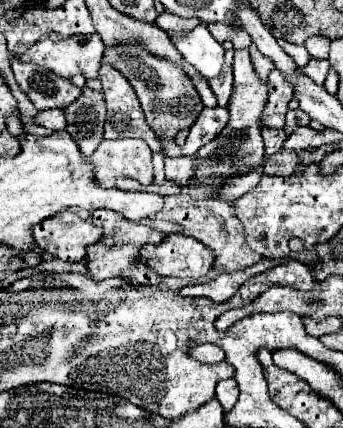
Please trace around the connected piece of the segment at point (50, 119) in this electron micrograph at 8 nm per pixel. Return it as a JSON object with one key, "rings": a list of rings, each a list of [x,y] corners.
{"rings":[[[54,108],[54,110],[44,110],[44,112],[38,112],[36,118],[34,118],[36,124],[40,126],[46,126],[46,128],[52,128],[52,130],[64,130],[66,128],[66,118],[64,118],[64,112]]]}

